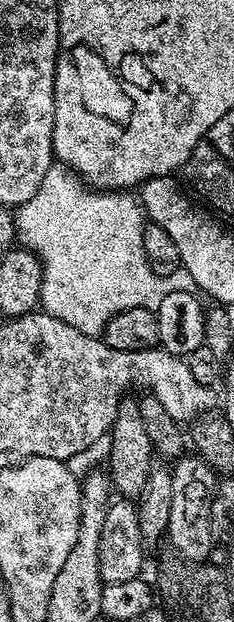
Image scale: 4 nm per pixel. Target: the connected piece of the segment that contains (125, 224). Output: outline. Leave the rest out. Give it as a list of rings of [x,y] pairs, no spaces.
[[[55,162],[51,164],[48,174],[44,174],[44,182],[40,182],[40,186],[36,190],[36,194],[32,194],[32,198],[28,198],[28,202],[17,205],[16,208],[16,236],[25,247],[29,248],[35,256],[42,262],[42,298],[41,307],[49,316],[60,318],[60,322],[68,322],[68,326],[72,326],[81,332],[91,334],[101,333],[102,327],[107,324],[116,314],[120,314],[124,310],[132,310],[133,308],[149,308],[153,309],[158,304],[162,296],[168,295],[170,292],[185,292],[194,288],[194,280],[185,270],[177,270],[171,276],[157,276],[155,265],[151,263],[149,257],[145,254],[144,238],[142,237],[144,227],[144,213],[141,203],[137,199],[134,200],[129,191],[120,192],[103,192],[101,190],[92,190],[90,185],[85,183],[81,176],[74,175],[69,168]]]

